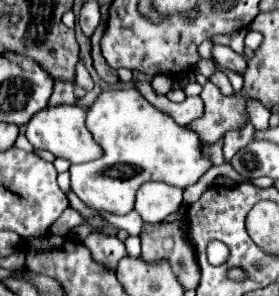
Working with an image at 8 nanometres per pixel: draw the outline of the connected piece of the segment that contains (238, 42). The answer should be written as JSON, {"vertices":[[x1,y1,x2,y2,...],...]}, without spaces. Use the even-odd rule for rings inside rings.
{"vertices":[[238,31,238,33,232,33,232,35,224,35,224,37,212,37,214,43,218,45,228,45,232,47,236,53,244,53,244,35,246,31]]}

